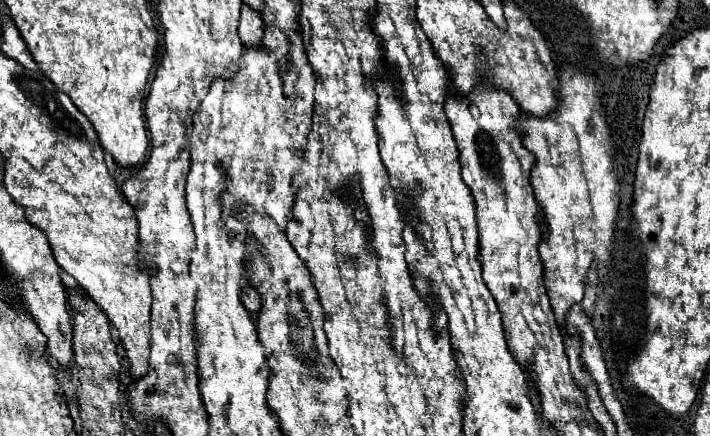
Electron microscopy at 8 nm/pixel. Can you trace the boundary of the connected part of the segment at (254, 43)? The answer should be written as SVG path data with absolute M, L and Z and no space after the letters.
M248 5L242 7L242 19L240 19L240 39L246 49L258 49L262 47L264 37L264 21L262 17L252 11Z

